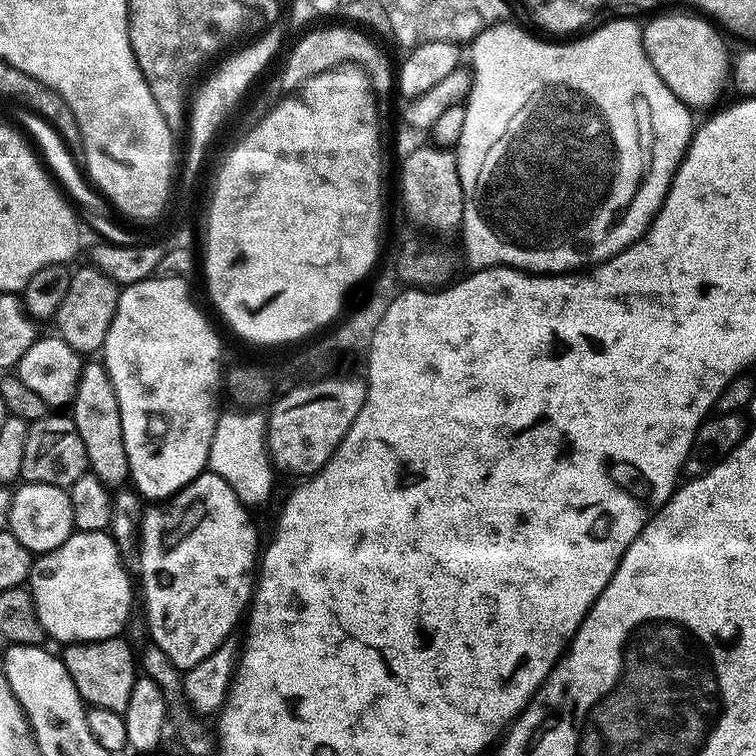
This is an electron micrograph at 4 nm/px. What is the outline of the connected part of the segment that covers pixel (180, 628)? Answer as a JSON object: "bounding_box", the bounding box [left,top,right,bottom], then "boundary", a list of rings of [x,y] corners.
{"bounding_box":[138,470,262,669],"boundary":[[[207,470],[189,482],[183,490],[175,492],[170,499],[145,507],[138,533],[138,557],[140,556],[138,588],[139,591],[140,588],[144,591],[144,616],[148,619],[148,632],[152,635],[149,636],[151,643],[158,645],[166,654],[166,658],[170,658],[170,662],[174,662],[174,666],[178,669],[193,668],[198,666],[198,662],[202,662],[202,658],[210,658],[210,654],[214,654],[214,650],[222,647],[224,641],[233,635],[232,631],[235,630],[236,623],[238,623],[238,628],[242,617],[250,607],[254,591],[254,573],[258,568],[258,553],[262,548],[262,540],[260,542],[256,537],[256,524],[254,521],[248,520],[248,515],[250,515],[249,509],[240,501],[238,494],[234,494],[234,490],[230,490],[230,482],[226,482],[226,478],[218,478],[218,474]]]}

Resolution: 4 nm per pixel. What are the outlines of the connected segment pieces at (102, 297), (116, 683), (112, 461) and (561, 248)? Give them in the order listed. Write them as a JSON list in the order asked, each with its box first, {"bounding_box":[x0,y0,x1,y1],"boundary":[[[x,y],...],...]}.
[{"bounding_box":[55,266,121,354],"boundary":[[[91,266],[75,269],[70,278],[70,286],[66,286],[66,298],[62,298],[62,306],[56,308],[55,331],[75,352],[81,354],[99,353],[103,349],[106,334],[116,317],[120,290],[121,285],[106,278],[106,274],[102,274],[102,270]]]},{"bounding_box":[62,636,138,713],"boundary":[[[111,636],[105,640],[67,645],[63,649],[62,659],[86,705],[124,713],[138,675],[134,652],[132,656],[132,650],[124,638]]]},{"bounding_box":[70,359,129,490],"boundary":[[[99,359],[92,360],[80,369],[80,385],[70,405],[70,415],[78,434],[82,437],[82,446],[86,446],[86,458],[93,475],[96,475],[109,489],[116,490],[129,479],[126,442],[122,438],[122,414],[118,410],[118,398],[110,374]]]},{"bounding_box":[454,18,694,274],"boundary":[[[616,18],[605,19],[599,26],[567,42],[553,42],[551,39],[541,38],[527,27],[519,28],[513,22],[490,26],[472,39],[472,89],[463,103],[462,138],[458,138],[454,147],[458,178],[462,182],[464,195],[462,233],[464,232],[464,256],[468,259],[469,269],[517,268],[519,272],[529,274],[567,274],[584,270],[601,264],[603,260],[614,258],[619,252],[629,248],[635,240],[644,237],[644,231],[652,223],[652,217],[662,206],[674,174],[686,154],[688,143],[692,141],[694,112],[680,101],[678,94],[674,94],[674,90],[670,90],[666,82],[662,82],[658,70],[654,70],[644,49],[643,27],[632,20],[612,19]]]}]

